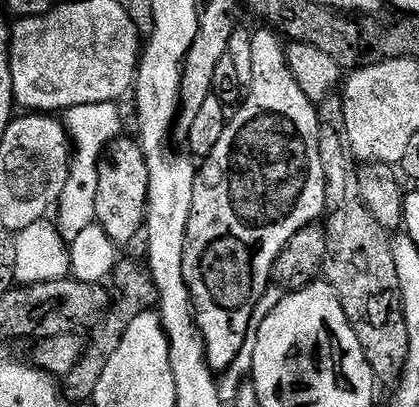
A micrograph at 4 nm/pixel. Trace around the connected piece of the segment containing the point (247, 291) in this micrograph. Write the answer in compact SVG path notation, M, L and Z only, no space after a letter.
M269 26L259 28L259 32L255 31L252 36L254 75L237 109L239 112L227 119L220 142L216 142L212 154L201 161L194 177L192 214L188 218L184 242L184 282L190 291L194 317L204 338L206 361L218 374L232 367L242 348L247 347L246 336L250 333L253 308L272 284L274 263L280 250L284 250L288 238L292 238L296 230L318 224L328 208L324 166L320 162L317 107L304 98L300 82L296 82L288 66L283 37Z

